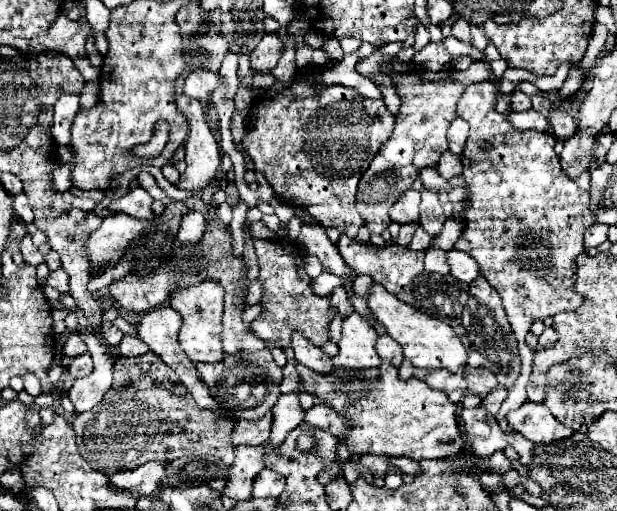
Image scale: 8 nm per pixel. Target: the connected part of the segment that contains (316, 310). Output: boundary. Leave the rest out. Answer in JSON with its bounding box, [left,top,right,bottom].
[252,240,336,350]

